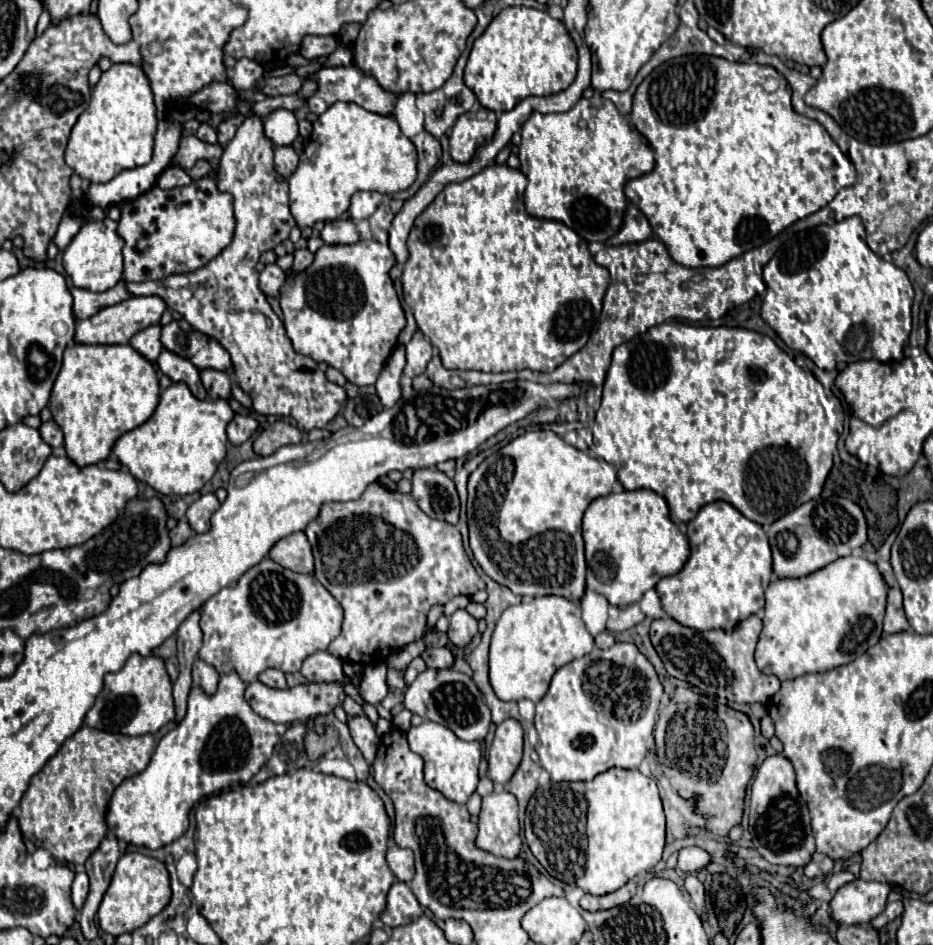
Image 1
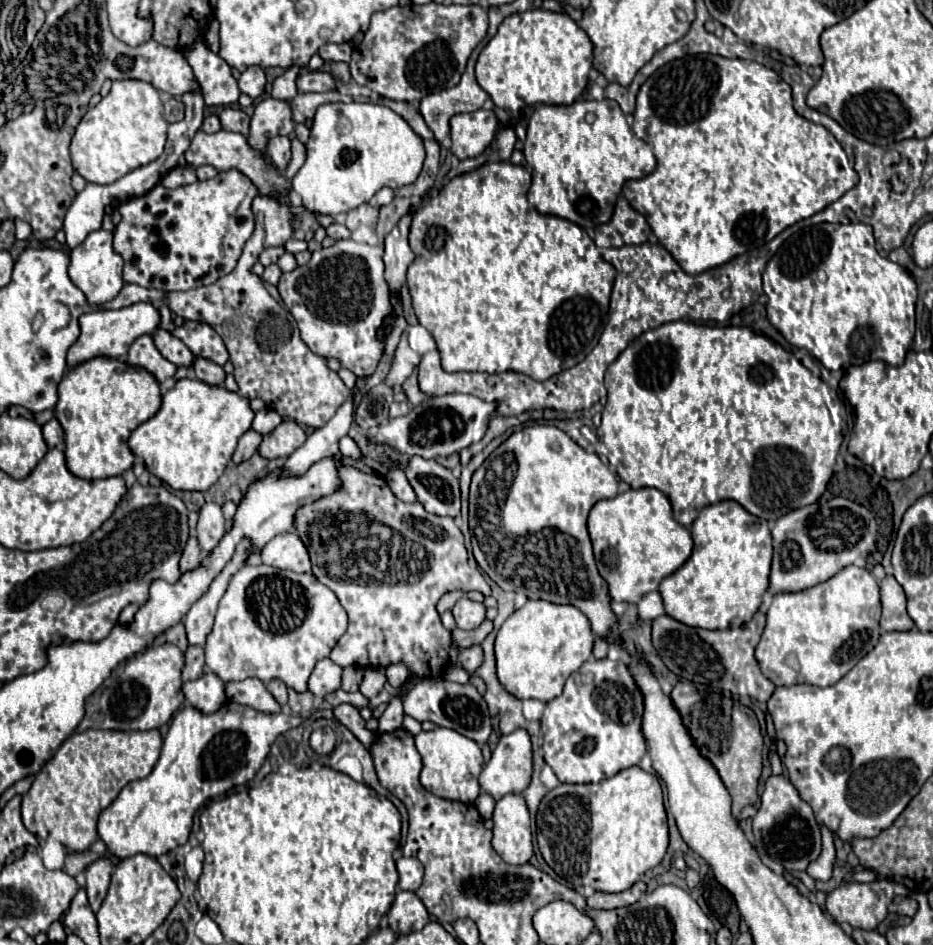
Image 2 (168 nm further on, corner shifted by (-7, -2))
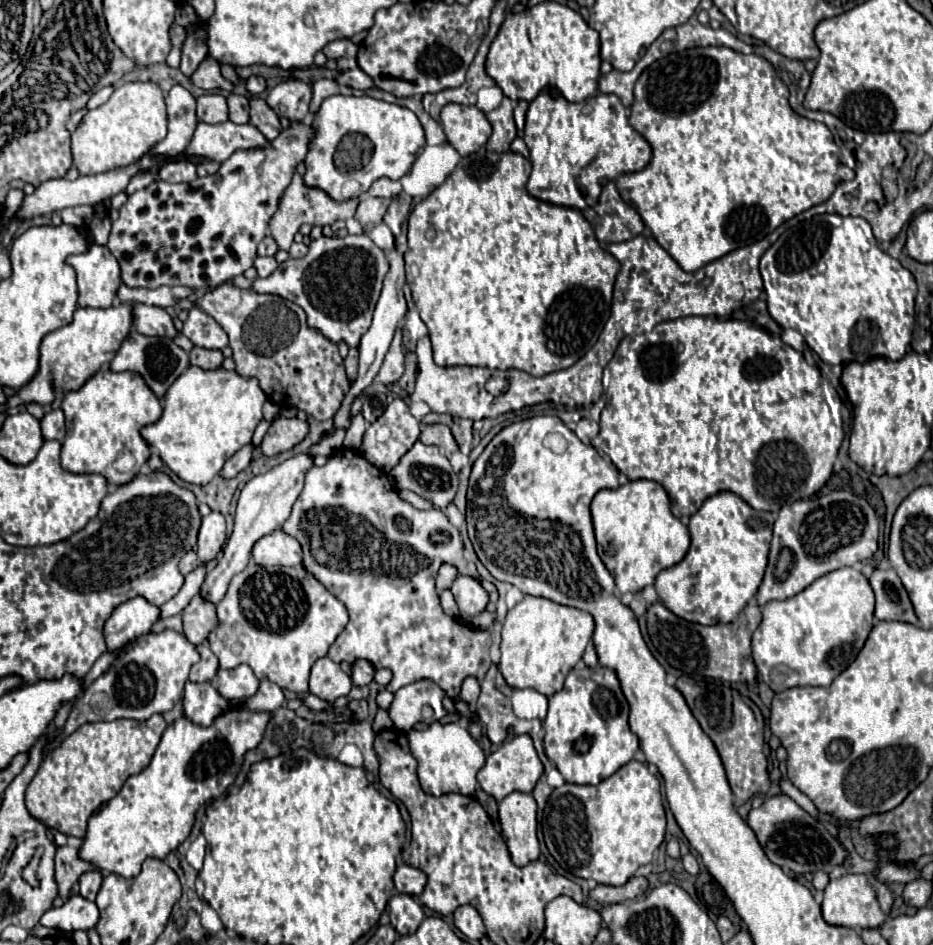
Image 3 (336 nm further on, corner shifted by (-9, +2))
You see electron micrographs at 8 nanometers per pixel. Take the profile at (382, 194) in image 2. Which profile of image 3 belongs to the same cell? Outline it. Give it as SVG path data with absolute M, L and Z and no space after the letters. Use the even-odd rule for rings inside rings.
M389 178L375 180L367 190L369 196L379 196L379 198L395 198L399 192L401 192L401 182L395 182Z

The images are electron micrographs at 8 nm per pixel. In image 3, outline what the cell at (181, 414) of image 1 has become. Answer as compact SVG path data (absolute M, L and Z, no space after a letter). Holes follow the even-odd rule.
M189 366L165 394L159 422L145 426L141 436L149 446L159 450L161 460L181 480L207 484L219 474L229 456L251 442L257 424L263 420L263 400L267 396L253 378L245 378L223 366L215 370Z

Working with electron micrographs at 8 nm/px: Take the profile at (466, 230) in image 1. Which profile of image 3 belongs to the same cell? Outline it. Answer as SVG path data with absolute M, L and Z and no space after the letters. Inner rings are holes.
M481 148L475 154L469 154L459 160L457 168L449 178L435 188L425 200L415 204L409 216L409 232L407 232L407 252L405 252L405 274L407 284L411 288L417 312L421 320L429 328L429 338L433 346L433 360L437 366L485 366L499 370L525 370L531 376L545 376L555 370L563 370L573 366L593 344L597 342L609 314L611 314L611 294L613 294L615 276L619 272L619 262L605 252L593 232L593 226L583 218L581 210L555 206L527 194L526 183L531 172L530 161L515 152L489 152Z

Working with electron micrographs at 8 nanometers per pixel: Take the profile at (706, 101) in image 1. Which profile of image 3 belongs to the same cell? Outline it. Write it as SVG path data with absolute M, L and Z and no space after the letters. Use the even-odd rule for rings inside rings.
M725 46L689 48L685 52L671 54L667 58L653 62L639 76L639 80L635 84L635 102L631 105L631 126L651 144L653 156L651 156L651 162L643 170L631 172L631 174L621 174L617 178L617 190L625 202L629 202L633 208L637 208L641 220L647 224L653 238L661 244L661 248L665 248L669 252L669 256L673 256L673 260L685 272L695 272L695 270L703 268L705 264L725 256L731 250L737 250L737 248L749 246L757 240L763 240L767 234L771 234L785 220L809 210L815 204L823 204L835 192L835 186L838 183L854 178L854 170L839 160L841 150L835 144L829 128L821 122L813 122L813 120L807 120L807 118L795 114L791 110L787 98L789 98L789 88L781 82L775 68L765 58L761 58L757 54L745 56L745 54L739 54Z

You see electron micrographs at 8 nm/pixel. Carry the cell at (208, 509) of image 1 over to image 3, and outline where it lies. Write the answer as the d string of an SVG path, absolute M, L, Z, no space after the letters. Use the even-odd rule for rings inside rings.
M211 512L203 518L201 530L199 530L199 542L197 542L197 556L201 562L211 562L219 556L223 544L225 544L225 518L221 512Z

